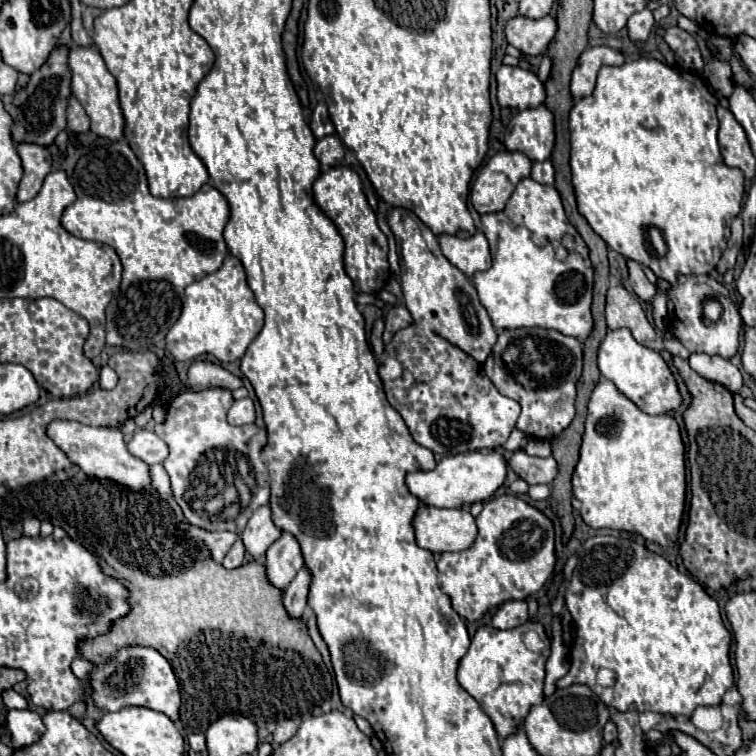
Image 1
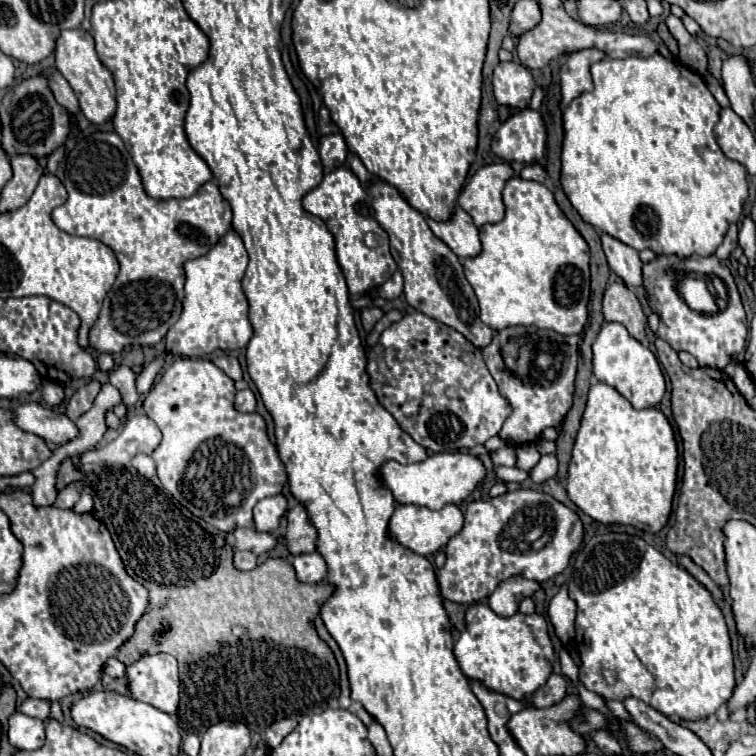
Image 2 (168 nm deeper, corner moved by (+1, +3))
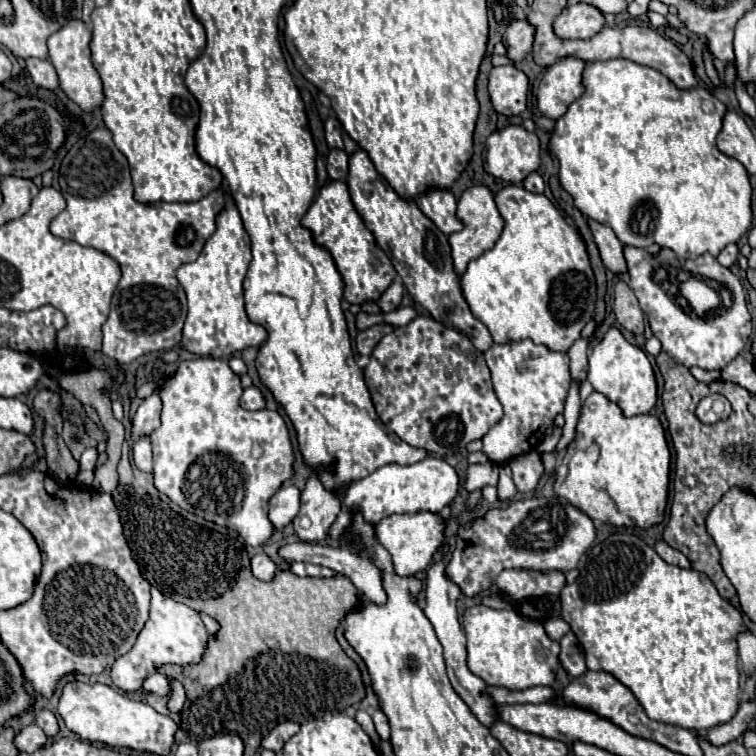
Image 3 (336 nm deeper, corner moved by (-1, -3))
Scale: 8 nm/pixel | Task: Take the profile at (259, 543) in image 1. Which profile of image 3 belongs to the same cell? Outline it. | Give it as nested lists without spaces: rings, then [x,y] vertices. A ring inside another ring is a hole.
[[[296,486],[280,488],[268,504],[268,520],[272,522],[274,530],[282,530],[288,526],[300,508],[300,490]]]

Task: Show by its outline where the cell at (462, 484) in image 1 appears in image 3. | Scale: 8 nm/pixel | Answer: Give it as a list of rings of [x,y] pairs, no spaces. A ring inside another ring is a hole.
[[[426,456],[422,462],[410,464],[410,466],[400,466],[400,464],[386,464],[366,478],[354,482],[342,500],[342,512],[334,520],[330,528],[330,538],[332,540],[342,540],[346,526],[350,524],[352,510],[360,510],[370,524],[378,524],[384,516],[390,514],[414,514],[414,512],[440,512],[442,508],[450,506],[458,494],[460,488],[460,478],[458,472],[442,458],[436,456]]]

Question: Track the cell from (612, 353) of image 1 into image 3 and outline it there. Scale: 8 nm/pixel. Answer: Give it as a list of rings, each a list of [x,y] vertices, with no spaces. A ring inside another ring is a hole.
[[[612,326],[604,338],[592,346],[588,358],[588,380],[596,392],[602,392],[606,398],[616,402],[626,416],[648,414],[658,400],[656,374],[646,352],[630,344],[616,326]]]

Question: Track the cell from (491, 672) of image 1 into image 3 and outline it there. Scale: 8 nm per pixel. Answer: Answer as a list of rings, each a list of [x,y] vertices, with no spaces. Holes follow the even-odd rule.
[[[476,604],[464,612],[462,626],[468,638],[468,668],[488,686],[526,690],[554,682],[551,666],[559,663],[560,645],[546,636],[542,622],[526,618],[516,610],[494,610],[484,604]]]

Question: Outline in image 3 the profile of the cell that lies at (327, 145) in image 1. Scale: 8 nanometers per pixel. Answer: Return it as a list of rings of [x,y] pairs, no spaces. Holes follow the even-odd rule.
[[[330,150],[326,170],[328,170],[328,176],[332,180],[344,182],[348,176],[348,154],[344,150]]]

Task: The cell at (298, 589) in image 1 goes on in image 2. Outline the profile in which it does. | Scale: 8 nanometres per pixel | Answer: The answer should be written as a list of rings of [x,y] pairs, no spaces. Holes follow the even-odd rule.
[[[318,552],[294,556],[292,564],[296,568],[296,576],[298,576],[300,582],[310,582],[310,584],[312,582],[322,582],[328,576],[326,560]]]

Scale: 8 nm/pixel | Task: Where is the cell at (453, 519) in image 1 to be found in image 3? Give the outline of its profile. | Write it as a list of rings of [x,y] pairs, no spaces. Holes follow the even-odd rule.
[[[416,512],[416,514],[392,514],[386,516],[376,526],[376,538],[378,542],[390,552],[394,570],[400,576],[416,574],[420,570],[426,570],[432,562],[432,556],[442,546],[446,534],[446,520],[436,512]]]

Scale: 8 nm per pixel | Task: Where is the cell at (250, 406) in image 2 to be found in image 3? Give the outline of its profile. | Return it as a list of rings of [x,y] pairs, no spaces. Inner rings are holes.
[[[254,386],[248,388],[248,390],[244,390],[244,394],[240,398],[240,406],[244,410],[262,410],[264,408],[264,396],[262,396],[262,392],[258,388],[254,388]]]

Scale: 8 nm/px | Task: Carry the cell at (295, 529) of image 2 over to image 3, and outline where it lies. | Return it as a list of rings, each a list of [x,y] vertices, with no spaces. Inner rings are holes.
[[[316,472],[310,474],[300,500],[300,512],[292,520],[296,536],[304,542],[320,542],[328,538],[328,530],[336,520],[342,504],[336,494],[322,488]]]

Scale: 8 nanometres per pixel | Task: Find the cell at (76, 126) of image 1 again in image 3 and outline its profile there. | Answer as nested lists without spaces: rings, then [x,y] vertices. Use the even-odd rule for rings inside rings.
[[[28,58],[26,60],[26,70],[32,76],[34,84],[46,90],[56,90],[60,88],[58,82],[58,74],[54,70],[54,66],[50,66],[48,60],[38,60],[38,58]]]

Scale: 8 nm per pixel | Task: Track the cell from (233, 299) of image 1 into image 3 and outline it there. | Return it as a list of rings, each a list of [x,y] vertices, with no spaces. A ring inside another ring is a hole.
[[[228,200],[224,212],[218,214],[216,232],[204,244],[198,260],[182,264],[176,272],[176,278],[188,296],[188,316],[180,340],[182,348],[196,356],[230,358],[244,348],[258,348],[266,340],[266,330],[258,324],[252,324],[244,310],[242,280],[248,272],[250,260],[250,238],[242,226],[234,202]]]

